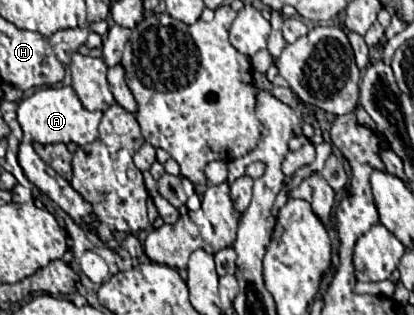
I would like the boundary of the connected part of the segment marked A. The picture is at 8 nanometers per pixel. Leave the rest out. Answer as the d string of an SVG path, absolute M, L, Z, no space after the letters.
M72 86L62 88L42 88L34 92L32 96L20 100L18 104L18 122L24 130L24 134L30 134L34 142L40 144L68 144L76 142L78 146L90 144L98 138L98 124L100 124L102 112L90 112L82 106L78 94L72 90Z

